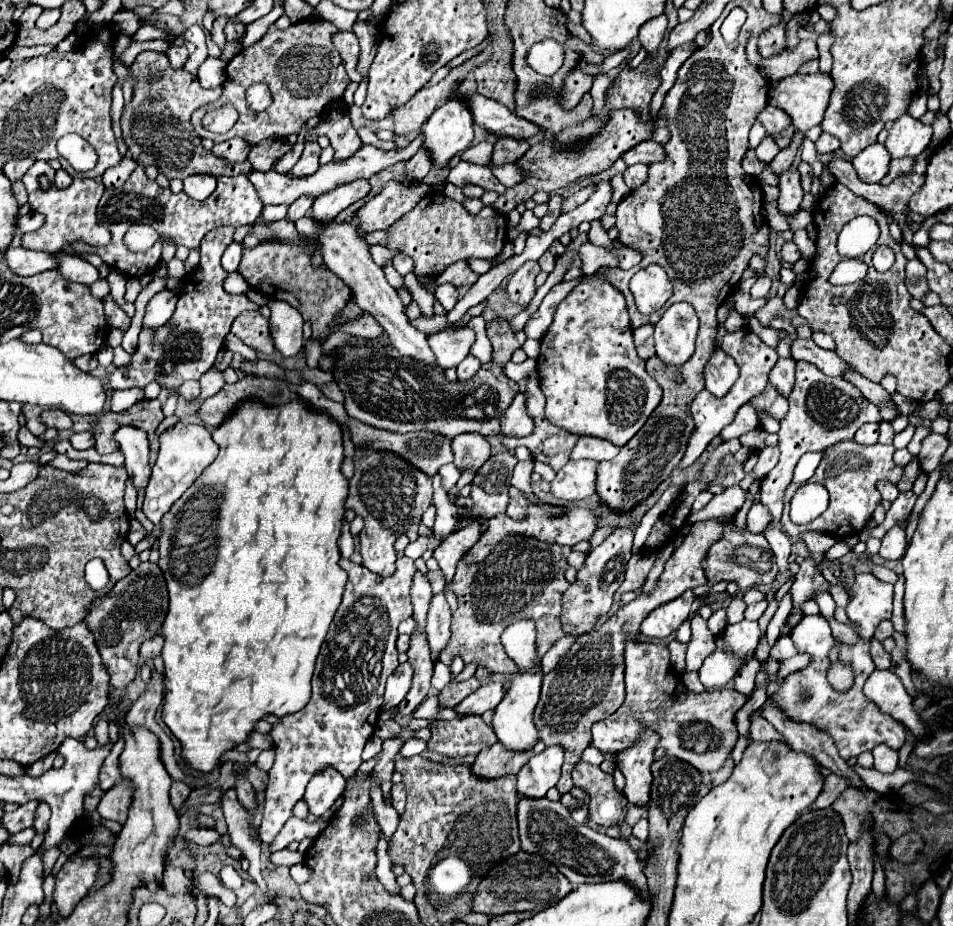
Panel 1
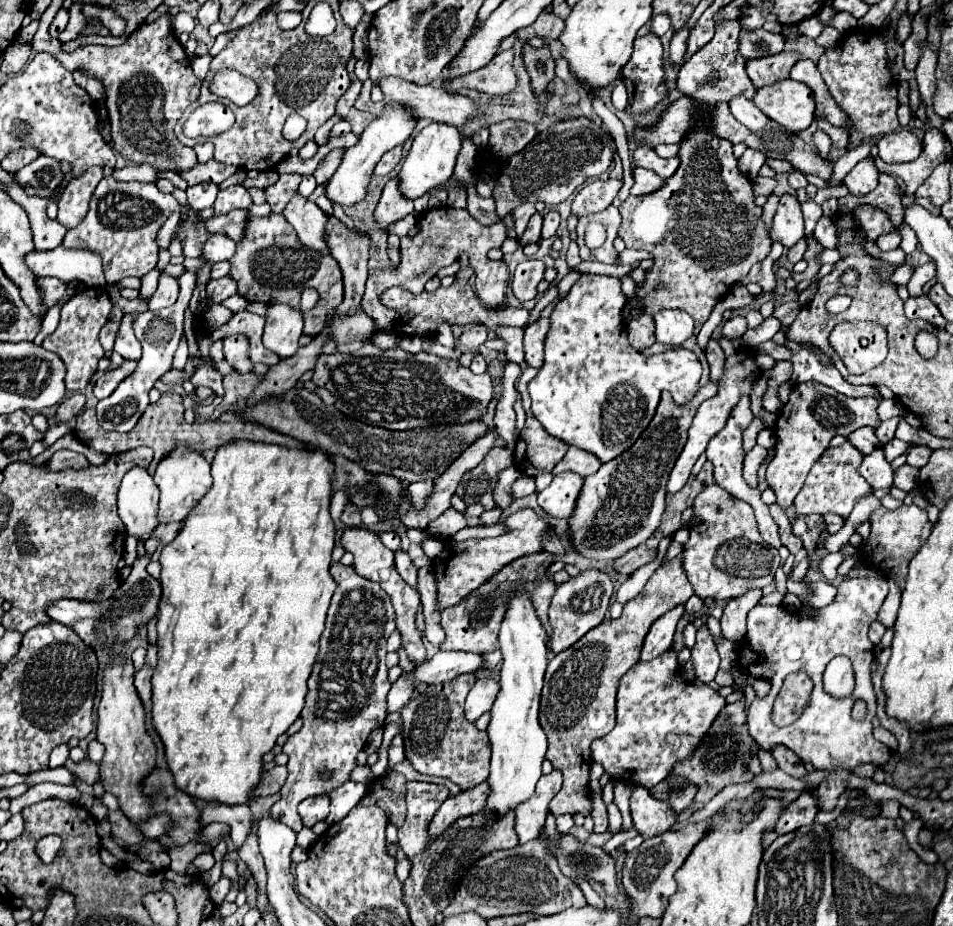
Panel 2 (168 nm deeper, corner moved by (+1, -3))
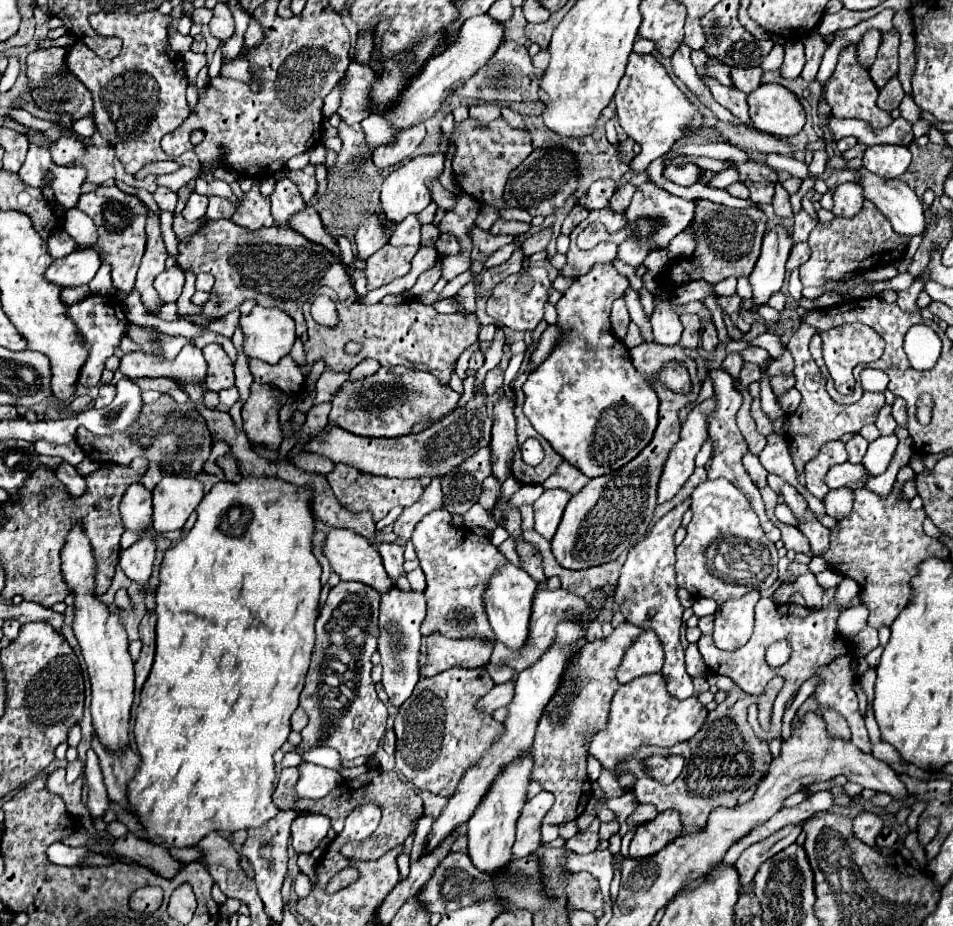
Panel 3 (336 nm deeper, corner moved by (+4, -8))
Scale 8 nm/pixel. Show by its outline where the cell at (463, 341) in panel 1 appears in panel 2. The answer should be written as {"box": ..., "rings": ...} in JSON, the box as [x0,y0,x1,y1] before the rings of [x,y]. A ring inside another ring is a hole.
{"box":[457,325,489,349],"rings":[[[475,325],[475,327],[467,329],[467,331],[459,337],[457,347],[461,347],[461,349],[477,349],[481,343],[485,343],[487,333],[489,333],[487,327],[483,327],[483,325]]]}

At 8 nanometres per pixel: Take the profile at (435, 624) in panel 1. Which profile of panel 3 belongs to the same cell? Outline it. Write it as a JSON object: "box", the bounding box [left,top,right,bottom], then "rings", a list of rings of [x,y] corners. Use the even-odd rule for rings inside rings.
{"box":[406,568,424,592],"rings":[[[416,568],[416,570],[412,570],[412,572],[408,572],[406,574],[406,578],[408,578],[408,582],[410,582],[410,586],[412,586],[412,590],[416,592],[424,592],[424,572],[420,570],[420,568]]]}

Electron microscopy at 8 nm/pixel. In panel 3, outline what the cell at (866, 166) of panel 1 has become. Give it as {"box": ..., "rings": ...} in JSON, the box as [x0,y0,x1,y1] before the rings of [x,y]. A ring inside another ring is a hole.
{"box":[834,182,864,216],"rings":[[[844,182],[834,190],[834,214],[836,216],[854,216],[864,204],[864,190],[858,182]]]}

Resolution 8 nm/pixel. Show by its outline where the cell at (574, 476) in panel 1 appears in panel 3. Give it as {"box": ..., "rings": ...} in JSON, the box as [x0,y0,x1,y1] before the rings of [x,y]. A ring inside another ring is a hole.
{"box":[534,488,570,540],"rings":[[[562,488],[544,490],[544,494],[534,502],[534,530],[544,538],[552,540],[568,500],[570,494]]]}

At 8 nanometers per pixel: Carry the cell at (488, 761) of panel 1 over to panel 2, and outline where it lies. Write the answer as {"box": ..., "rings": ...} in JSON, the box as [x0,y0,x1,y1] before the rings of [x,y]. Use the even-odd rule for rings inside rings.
{"box":[429,783,489,843],"rings":[[[481,783],[469,791],[461,791],[459,795],[447,799],[429,823],[429,843],[433,843],[433,839],[437,839],[447,827],[451,827],[453,821],[479,813],[487,801],[487,795],[489,787],[487,783]]]}

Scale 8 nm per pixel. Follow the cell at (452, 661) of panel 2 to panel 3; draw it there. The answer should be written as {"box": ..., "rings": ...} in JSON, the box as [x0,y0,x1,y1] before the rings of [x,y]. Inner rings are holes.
{"box":[486,664,514,684],"rings":[[[486,664],[486,670],[490,674],[490,678],[496,682],[496,684],[502,684],[502,682],[508,682],[514,674],[512,668],[508,666],[492,666],[492,664]]]}

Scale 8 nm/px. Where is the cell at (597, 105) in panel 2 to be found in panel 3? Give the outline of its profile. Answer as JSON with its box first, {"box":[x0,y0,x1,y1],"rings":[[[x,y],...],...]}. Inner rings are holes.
{"box":[610,183,636,214],"rings":[[[627,183],[625,186],[615,191],[610,199],[610,208],[614,213],[624,214],[630,205],[636,188],[633,184]]]}

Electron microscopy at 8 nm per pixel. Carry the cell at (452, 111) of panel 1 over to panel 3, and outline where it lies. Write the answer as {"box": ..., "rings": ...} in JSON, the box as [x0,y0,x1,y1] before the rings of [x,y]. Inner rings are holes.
{"box":[380,152,446,222],"rings":[[[432,152],[432,154],[422,154],[422,156],[416,156],[412,158],[410,162],[406,162],[404,166],[396,168],[382,184],[382,196],[380,196],[380,202],[382,202],[382,210],[384,214],[388,216],[388,220],[392,222],[402,222],[408,214],[418,214],[420,210],[424,210],[430,202],[432,202],[432,196],[430,196],[430,186],[426,182],[430,180],[438,180],[442,170],[444,170],[444,160],[446,156],[442,152]]]}

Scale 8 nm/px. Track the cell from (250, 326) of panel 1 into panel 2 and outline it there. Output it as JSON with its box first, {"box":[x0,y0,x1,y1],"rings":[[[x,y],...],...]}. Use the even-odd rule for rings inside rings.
{"box":[223,335,253,373],"rings":[[[233,335],[233,337],[225,337],[223,339],[223,355],[225,361],[237,371],[237,373],[249,373],[253,369],[253,363],[247,357],[247,349],[249,343],[245,337],[241,335]]]}

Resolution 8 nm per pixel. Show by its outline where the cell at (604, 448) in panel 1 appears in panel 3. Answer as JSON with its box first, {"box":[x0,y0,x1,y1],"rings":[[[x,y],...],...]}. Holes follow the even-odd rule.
{"box":[542,462,588,494],"rings":[[[562,462],[558,468],[556,468],[556,472],[542,484],[544,488],[564,488],[564,490],[568,490],[570,494],[576,494],[576,492],[580,492],[586,484],[588,484],[588,476],[586,474],[582,474],[576,466],[572,466],[570,462]]]}

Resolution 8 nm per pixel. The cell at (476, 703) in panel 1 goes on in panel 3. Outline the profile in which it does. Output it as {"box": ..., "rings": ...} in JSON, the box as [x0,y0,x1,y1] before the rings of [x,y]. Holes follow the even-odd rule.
{"box":[476,682,514,714],"rings":[[[504,682],[504,684],[496,684],[486,696],[482,696],[476,704],[476,708],[480,712],[492,714],[494,710],[498,710],[500,706],[508,706],[514,698],[514,684],[512,682]]]}

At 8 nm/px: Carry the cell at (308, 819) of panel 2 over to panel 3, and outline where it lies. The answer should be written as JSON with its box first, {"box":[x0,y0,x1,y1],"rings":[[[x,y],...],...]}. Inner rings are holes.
{"box":[292,812,330,852],"rings":[[[300,812],[292,822],[292,846],[296,852],[312,852],[330,830],[330,820],[324,814]]]}

